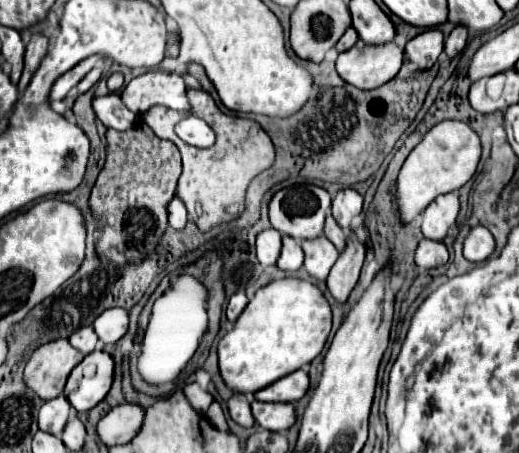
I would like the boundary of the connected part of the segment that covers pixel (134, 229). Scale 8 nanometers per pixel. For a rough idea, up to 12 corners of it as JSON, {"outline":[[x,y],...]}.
{"outline":[[107,129],[91,211],[97,251],[153,253],[181,175],[175,143]]}

